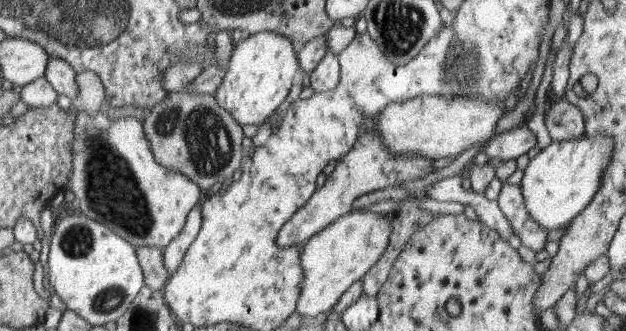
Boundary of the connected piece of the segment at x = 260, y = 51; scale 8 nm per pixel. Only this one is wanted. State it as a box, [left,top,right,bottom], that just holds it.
[214,31,300,126]

